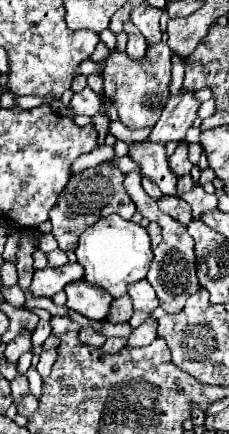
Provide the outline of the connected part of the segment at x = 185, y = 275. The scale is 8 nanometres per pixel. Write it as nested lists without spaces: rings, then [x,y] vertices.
[[[130,172],[126,174],[126,180],[124,180],[124,188],[126,192],[130,194],[132,202],[136,204],[138,212],[142,212],[142,216],[146,216],[148,220],[154,220],[158,222],[158,226],[162,228],[162,242],[154,248],[154,260],[150,264],[150,270],[148,270],[148,276],[146,280],[152,284],[152,288],[156,290],[158,294],[158,300],[160,300],[160,306],[168,312],[168,314],[176,314],[184,308],[186,300],[196,294],[200,290],[200,282],[198,282],[198,276],[196,276],[196,252],[192,248],[192,238],[188,236],[186,232],[186,226],[180,224],[178,220],[172,220],[168,214],[160,212],[158,204],[154,198],[150,198],[142,186],[140,186],[140,178],[142,174],[138,172]]]

